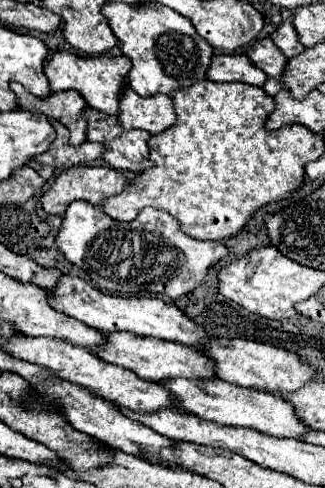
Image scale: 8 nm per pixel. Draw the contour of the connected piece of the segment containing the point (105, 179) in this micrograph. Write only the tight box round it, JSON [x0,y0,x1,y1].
[41,167,125,215]

